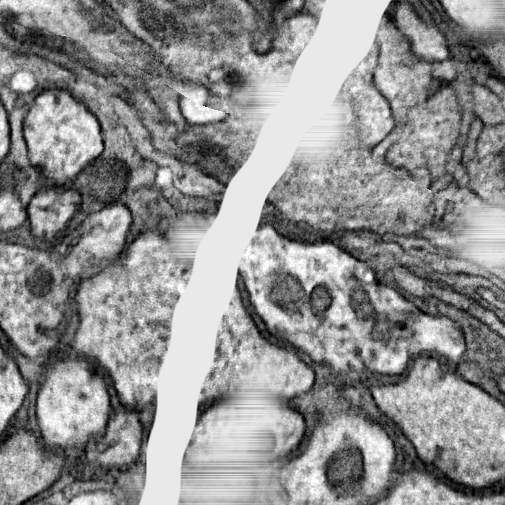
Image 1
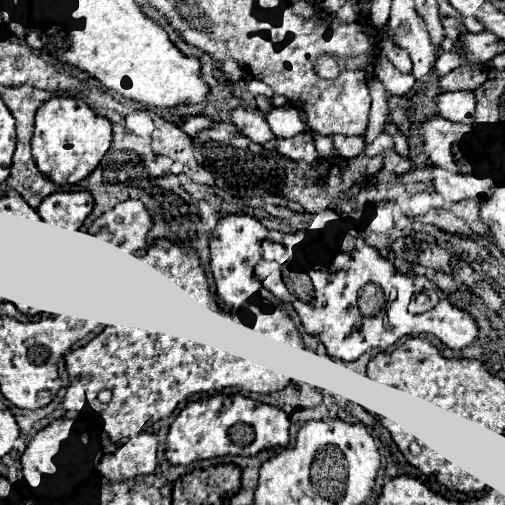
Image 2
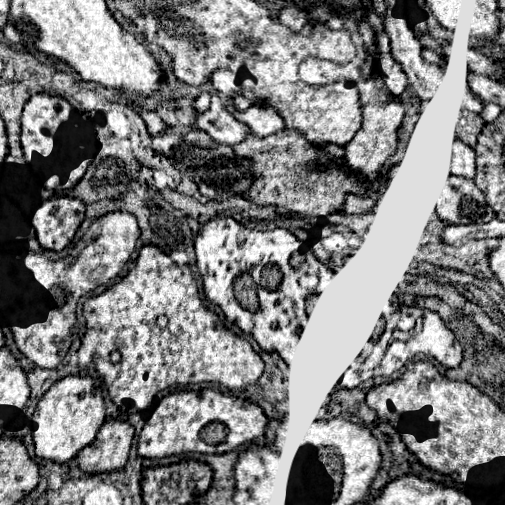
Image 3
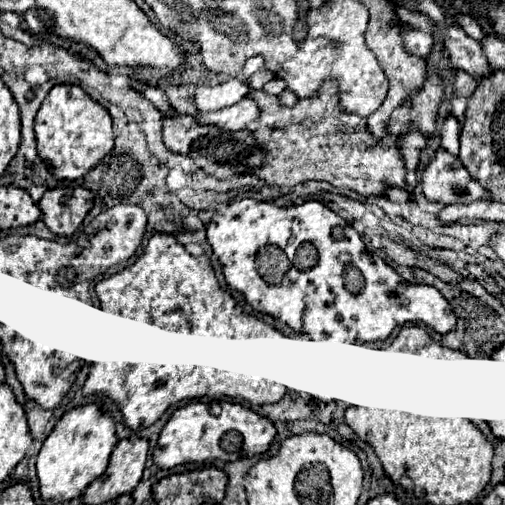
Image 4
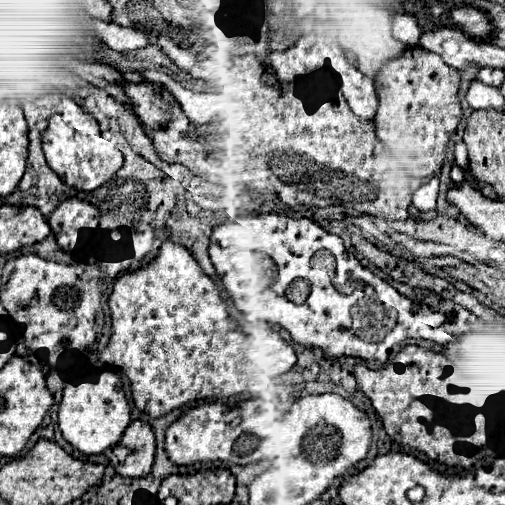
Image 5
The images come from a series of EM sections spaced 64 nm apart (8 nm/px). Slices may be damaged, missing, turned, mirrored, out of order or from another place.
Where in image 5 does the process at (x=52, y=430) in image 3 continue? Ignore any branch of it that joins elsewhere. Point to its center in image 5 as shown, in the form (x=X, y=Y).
(x=94, y=413)

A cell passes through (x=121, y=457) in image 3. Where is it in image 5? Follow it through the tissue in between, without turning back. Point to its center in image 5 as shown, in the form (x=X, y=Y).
(x=139, y=437)

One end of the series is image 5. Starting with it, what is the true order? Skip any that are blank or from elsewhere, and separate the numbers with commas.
5, 1, 4, 3, 2

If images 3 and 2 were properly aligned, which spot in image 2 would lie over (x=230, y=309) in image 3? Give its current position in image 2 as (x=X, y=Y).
(x=272, y=285)

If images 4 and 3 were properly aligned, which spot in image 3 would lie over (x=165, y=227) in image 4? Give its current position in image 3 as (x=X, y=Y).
(x=154, y=231)

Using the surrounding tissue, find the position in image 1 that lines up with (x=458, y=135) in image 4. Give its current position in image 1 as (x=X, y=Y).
(x=462, y=162)

